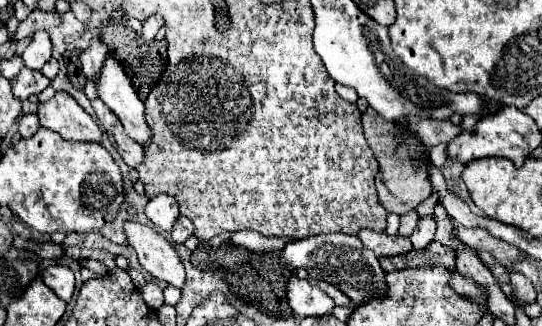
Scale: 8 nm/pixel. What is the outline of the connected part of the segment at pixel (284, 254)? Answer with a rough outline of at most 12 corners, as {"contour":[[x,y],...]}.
{"contour":[[351,235],[293,241],[281,261],[357,305],[385,291],[375,253]]}

